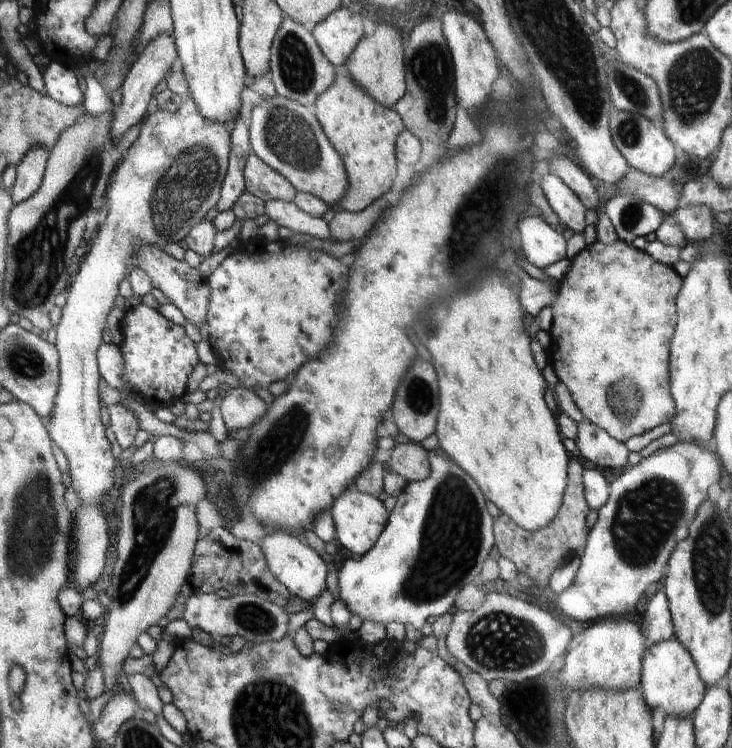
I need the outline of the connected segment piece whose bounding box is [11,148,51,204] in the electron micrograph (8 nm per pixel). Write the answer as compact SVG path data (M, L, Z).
M36 148L17 166L17 180L11 190L16 204L30 200L42 188L50 157L46 148Z

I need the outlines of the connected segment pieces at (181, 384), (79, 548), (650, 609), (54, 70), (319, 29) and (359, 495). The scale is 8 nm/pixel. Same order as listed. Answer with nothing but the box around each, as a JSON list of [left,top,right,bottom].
[[119,303,198,407],[47,95,230,596],[642,585,674,644],[44,61,84,106],[310,7,363,69],[330,489,390,556]]

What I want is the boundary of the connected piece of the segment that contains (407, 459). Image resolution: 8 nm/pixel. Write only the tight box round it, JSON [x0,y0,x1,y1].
[388,442,430,481]

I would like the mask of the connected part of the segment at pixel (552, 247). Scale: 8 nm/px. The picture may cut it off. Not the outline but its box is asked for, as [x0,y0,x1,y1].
[518,215,567,269]

